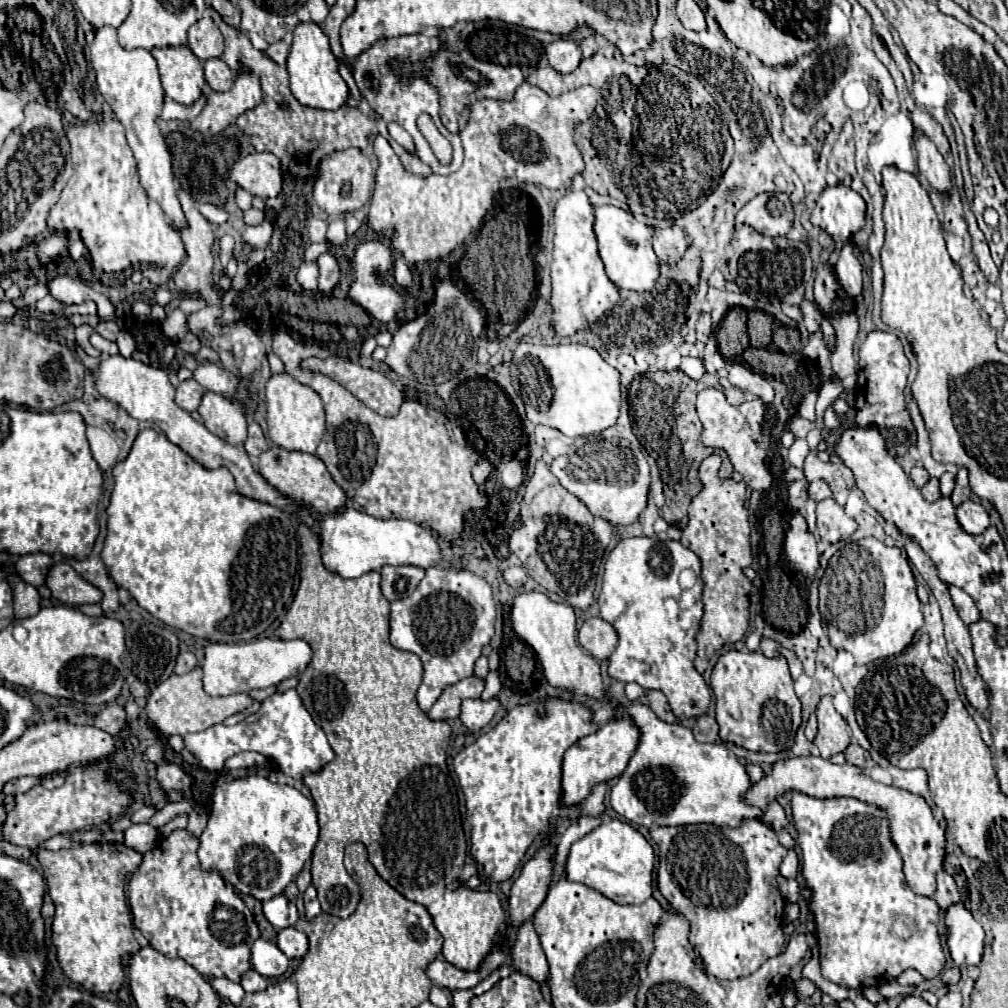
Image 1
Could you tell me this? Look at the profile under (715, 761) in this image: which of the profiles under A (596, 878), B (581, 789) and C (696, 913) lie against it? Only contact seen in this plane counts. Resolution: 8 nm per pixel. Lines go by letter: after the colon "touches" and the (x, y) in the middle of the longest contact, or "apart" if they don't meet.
A: touches (628, 822)
B: touches (636, 746)
C: touches (704, 823)

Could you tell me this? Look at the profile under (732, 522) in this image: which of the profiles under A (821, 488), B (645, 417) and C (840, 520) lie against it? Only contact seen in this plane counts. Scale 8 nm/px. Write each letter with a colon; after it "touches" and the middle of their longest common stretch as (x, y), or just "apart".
A: apart
B: touches (699, 489)
C: apart

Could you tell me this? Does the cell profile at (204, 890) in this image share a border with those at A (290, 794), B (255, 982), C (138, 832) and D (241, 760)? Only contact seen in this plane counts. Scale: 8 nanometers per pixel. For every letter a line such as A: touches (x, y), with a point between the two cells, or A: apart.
A: touches (215, 871)
B: touches (244, 974)
C: touches (152, 848)
D: apart

